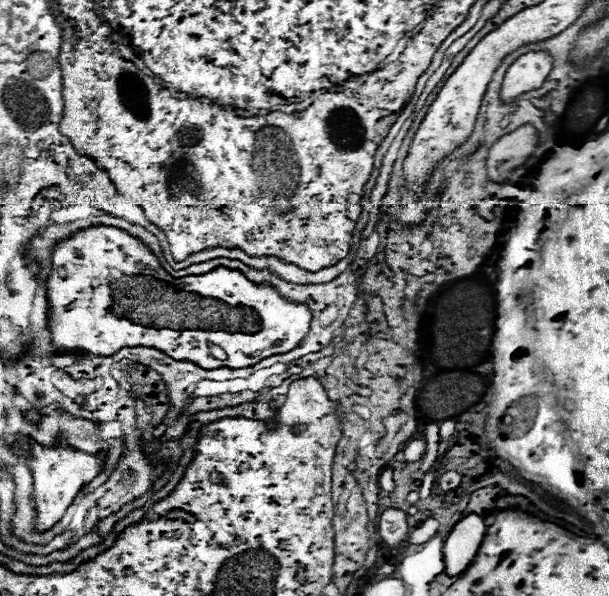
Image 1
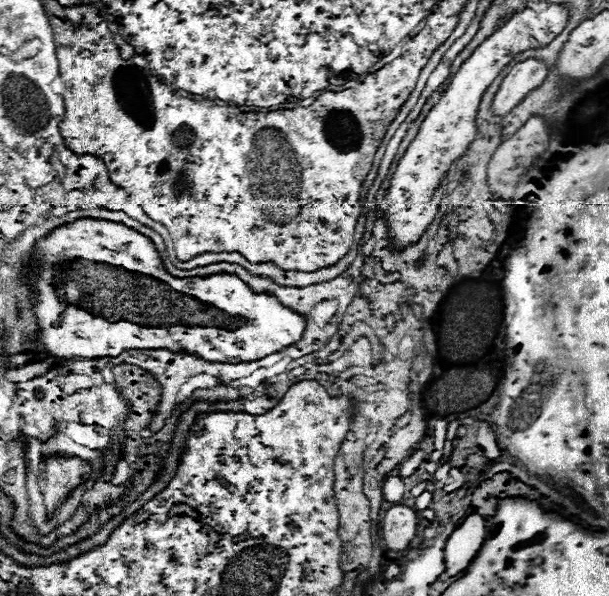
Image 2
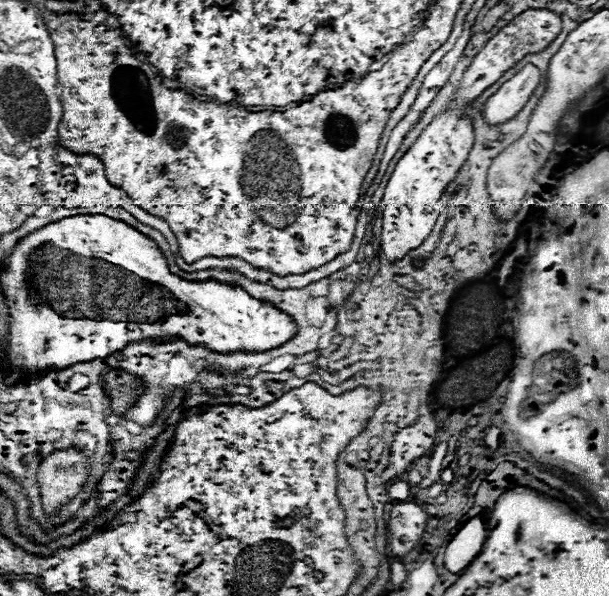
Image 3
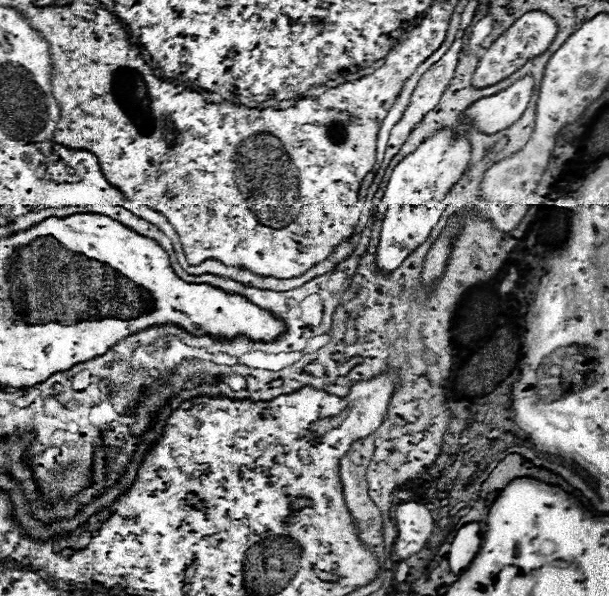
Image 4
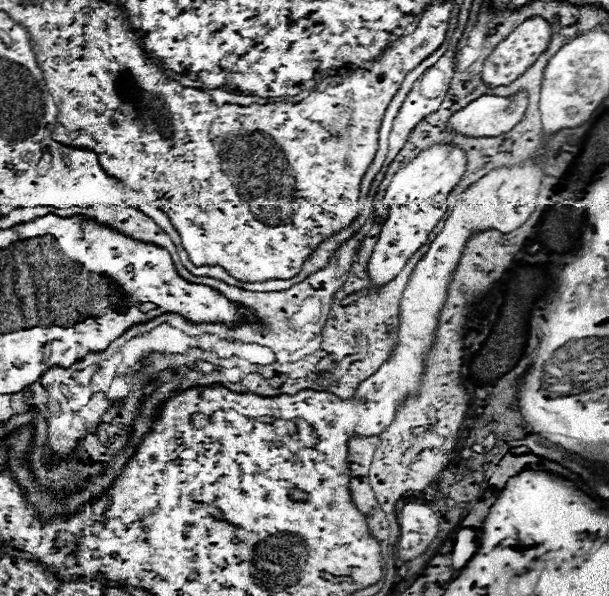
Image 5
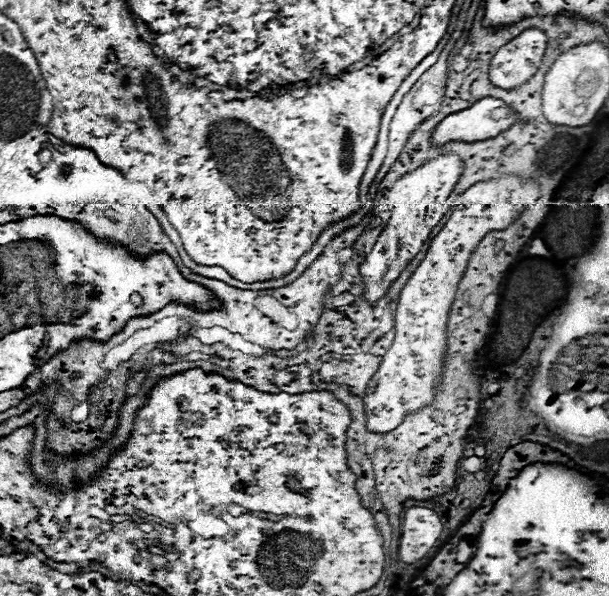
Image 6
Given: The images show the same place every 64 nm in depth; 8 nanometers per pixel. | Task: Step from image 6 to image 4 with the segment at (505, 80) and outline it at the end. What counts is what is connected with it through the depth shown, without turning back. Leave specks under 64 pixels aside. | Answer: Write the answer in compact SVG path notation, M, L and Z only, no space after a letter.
M528 12L524 14L520 20L516 20L480 58L476 72L472 76L472 86L492 86L498 84L500 80L504 80L508 74L514 74L516 70L520 70L530 58L540 56L544 50L548 50L548 46L552 44L554 36L558 34L558 26L554 22L554 18L550 18L544 12Z

